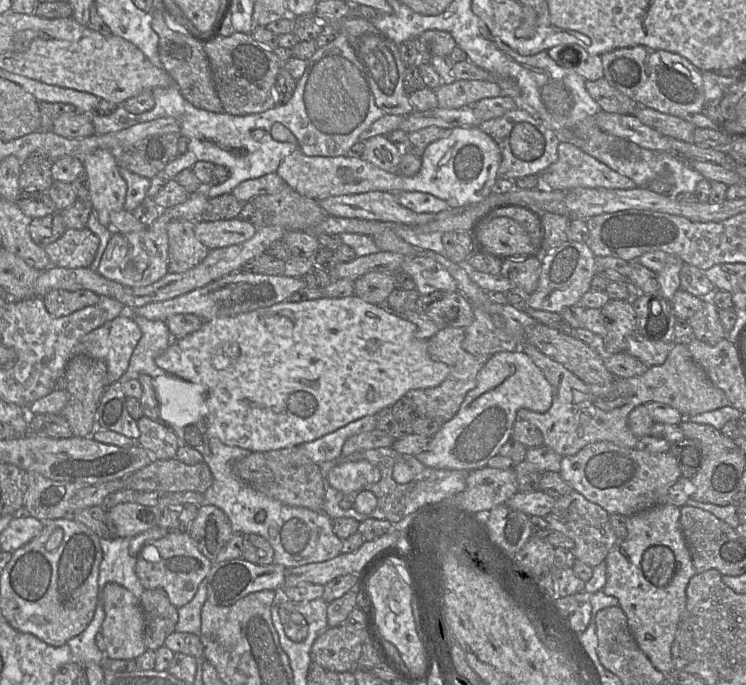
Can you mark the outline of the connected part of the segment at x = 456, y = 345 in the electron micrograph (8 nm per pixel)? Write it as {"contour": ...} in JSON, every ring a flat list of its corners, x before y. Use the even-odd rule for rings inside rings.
{"contour":[[443,328,427,340,429,356,448,365,450,372,437,387,410,390,401,398,414,407,417,417,433,418,445,424,458,412,466,394,476,386,478,372,486,360,465,351,462,347,464,338,465,328]]}

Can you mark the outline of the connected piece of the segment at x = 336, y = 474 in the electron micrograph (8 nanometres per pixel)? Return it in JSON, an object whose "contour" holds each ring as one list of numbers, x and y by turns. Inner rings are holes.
{"contour":[[366,460,340,463,329,471,327,477,330,486,342,493,351,493,380,479,379,469]]}

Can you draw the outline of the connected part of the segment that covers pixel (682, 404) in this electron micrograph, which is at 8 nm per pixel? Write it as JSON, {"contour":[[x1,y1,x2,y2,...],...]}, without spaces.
{"contour":[[524,341,519,350,533,360,550,382,552,405,545,413,520,409,517,412,517,420,526,420,535,425,542,433,544,445,564,457,575,455,588,444,599,441,636,448,638,438,628,427,628,417,639,405,663,403,677,409,684,417,729,406,730,402,725,393,711,382,705,371,693,360,687,346,675,343,662,365,650,367,641,376,615,378,606,395,597,397,581,379,562,364]]}

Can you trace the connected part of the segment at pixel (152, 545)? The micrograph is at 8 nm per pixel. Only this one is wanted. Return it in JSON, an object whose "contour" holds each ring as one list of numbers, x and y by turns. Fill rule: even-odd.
{"contour":[[177,530,142,545,137,554,135,573,144,589,164,590,171,604,178,609,192,600,212,563,200,552,187,531]]}

